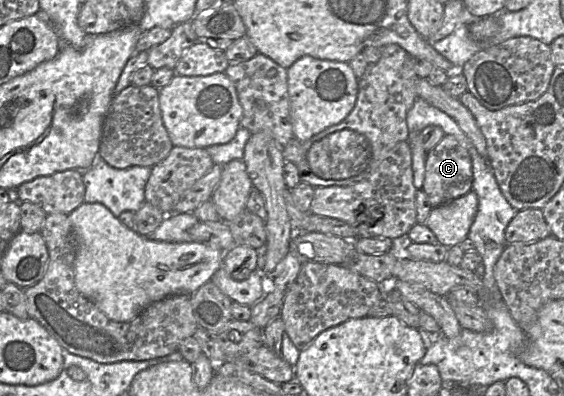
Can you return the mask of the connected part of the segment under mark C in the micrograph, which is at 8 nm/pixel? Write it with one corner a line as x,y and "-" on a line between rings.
445,135
427,153
423,191
432,208
457,199
472,189
473,173
469,152
452,135

